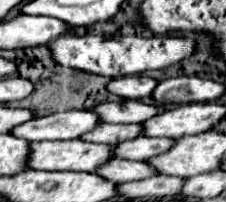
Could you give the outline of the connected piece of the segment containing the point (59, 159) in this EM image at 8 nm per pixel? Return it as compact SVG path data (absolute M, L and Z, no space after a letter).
M84 140L32 142L28 166L34 170L72 170L96 172L98 166L114 158L114 146Z

